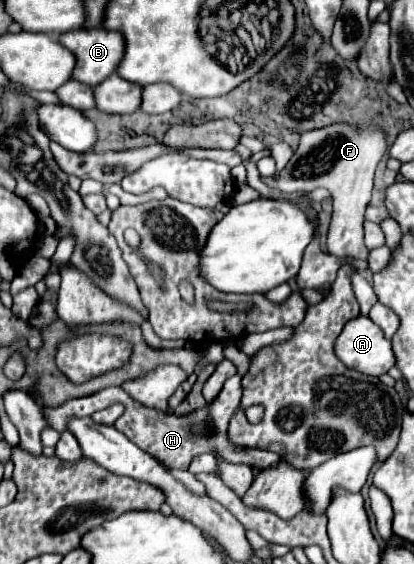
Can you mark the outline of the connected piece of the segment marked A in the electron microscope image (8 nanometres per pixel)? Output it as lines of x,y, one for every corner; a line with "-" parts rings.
357,316
345,324
339,340
335,340
335,356
347,368
369,376
381,376
395,366
391,340
367,316

